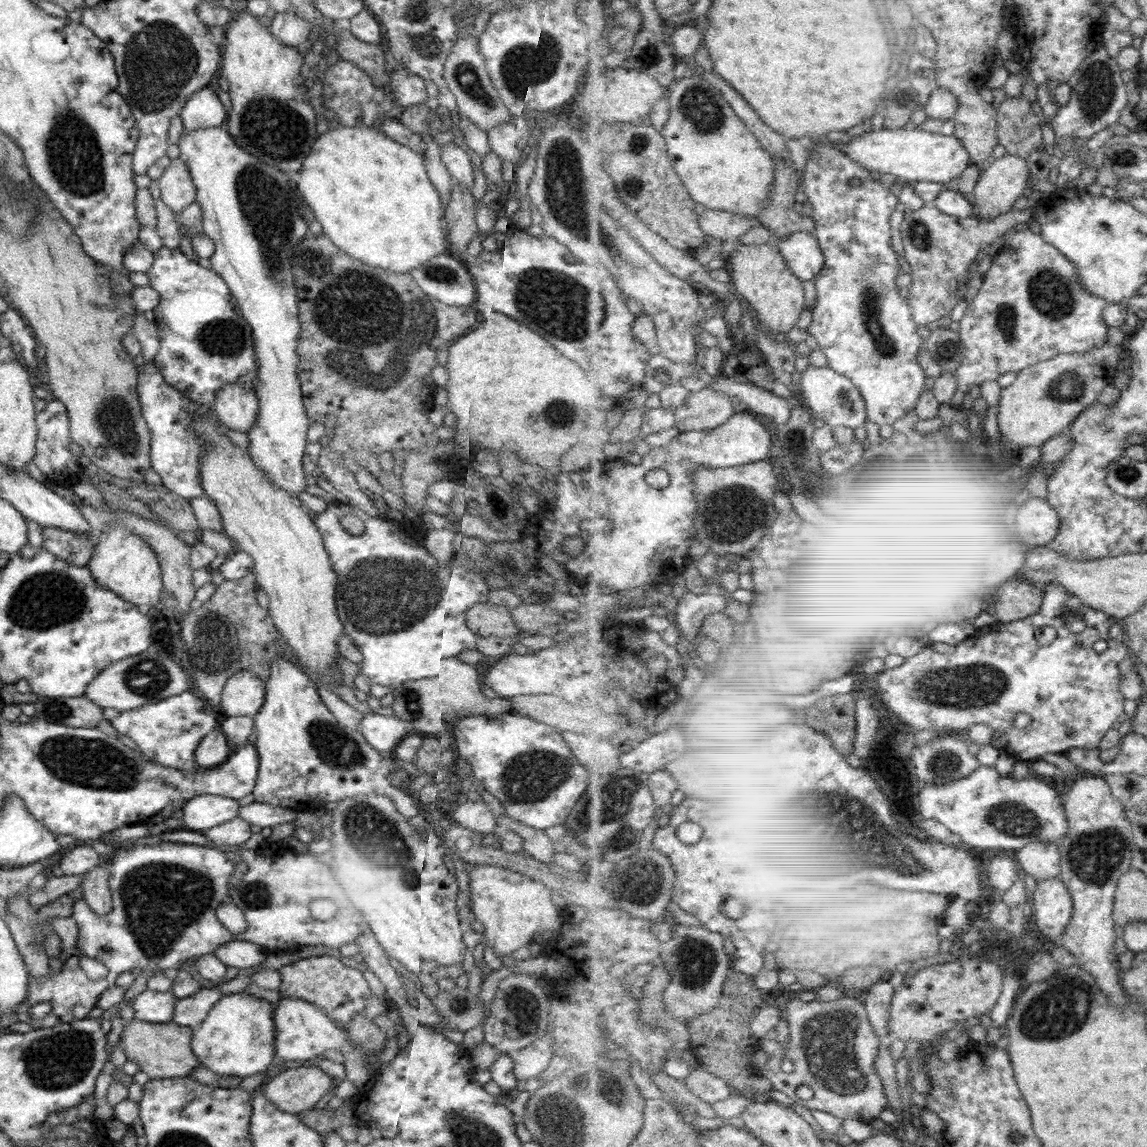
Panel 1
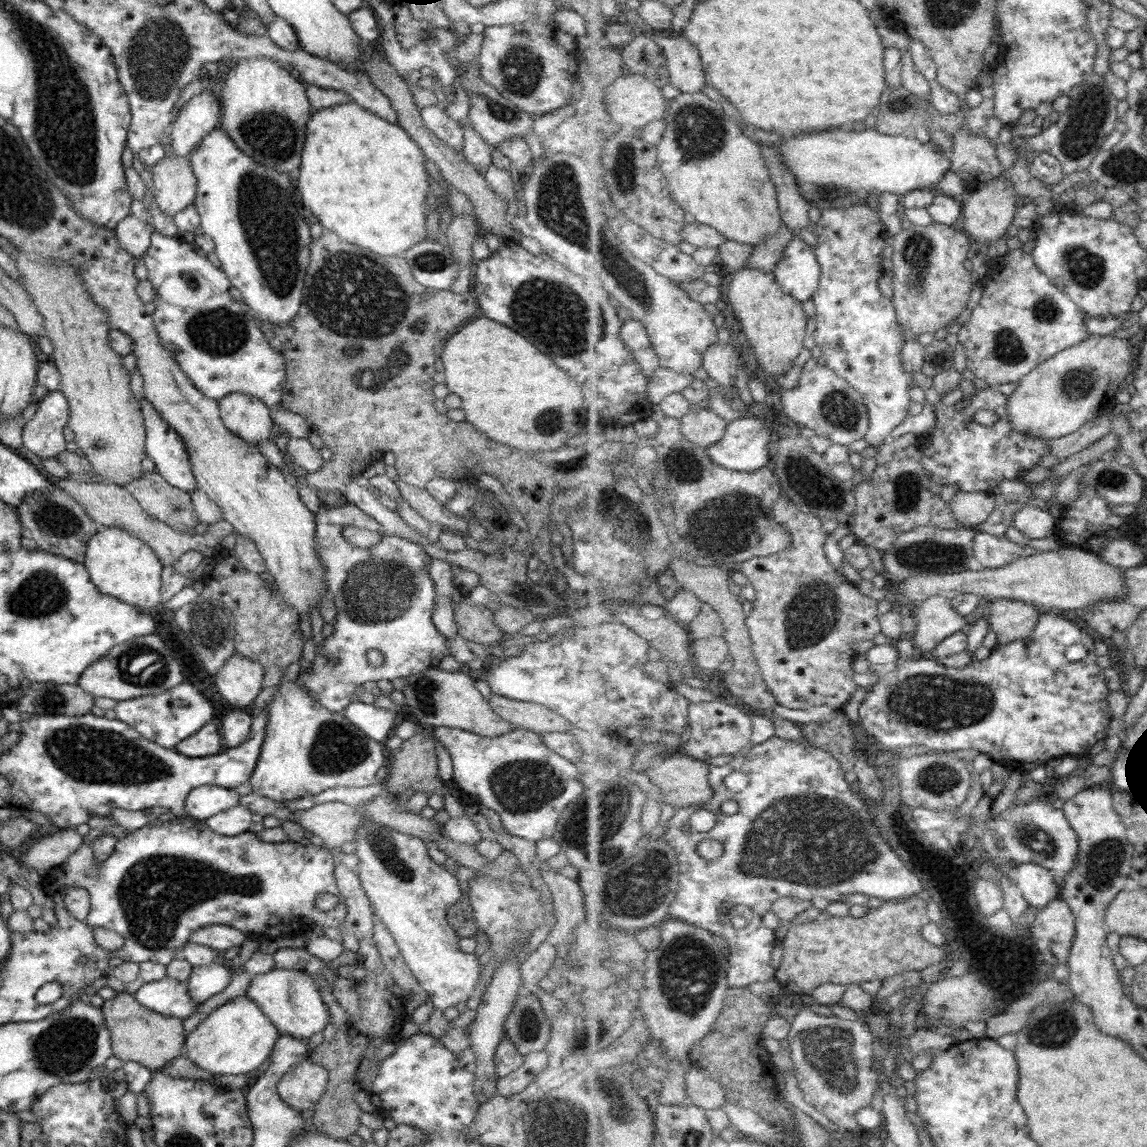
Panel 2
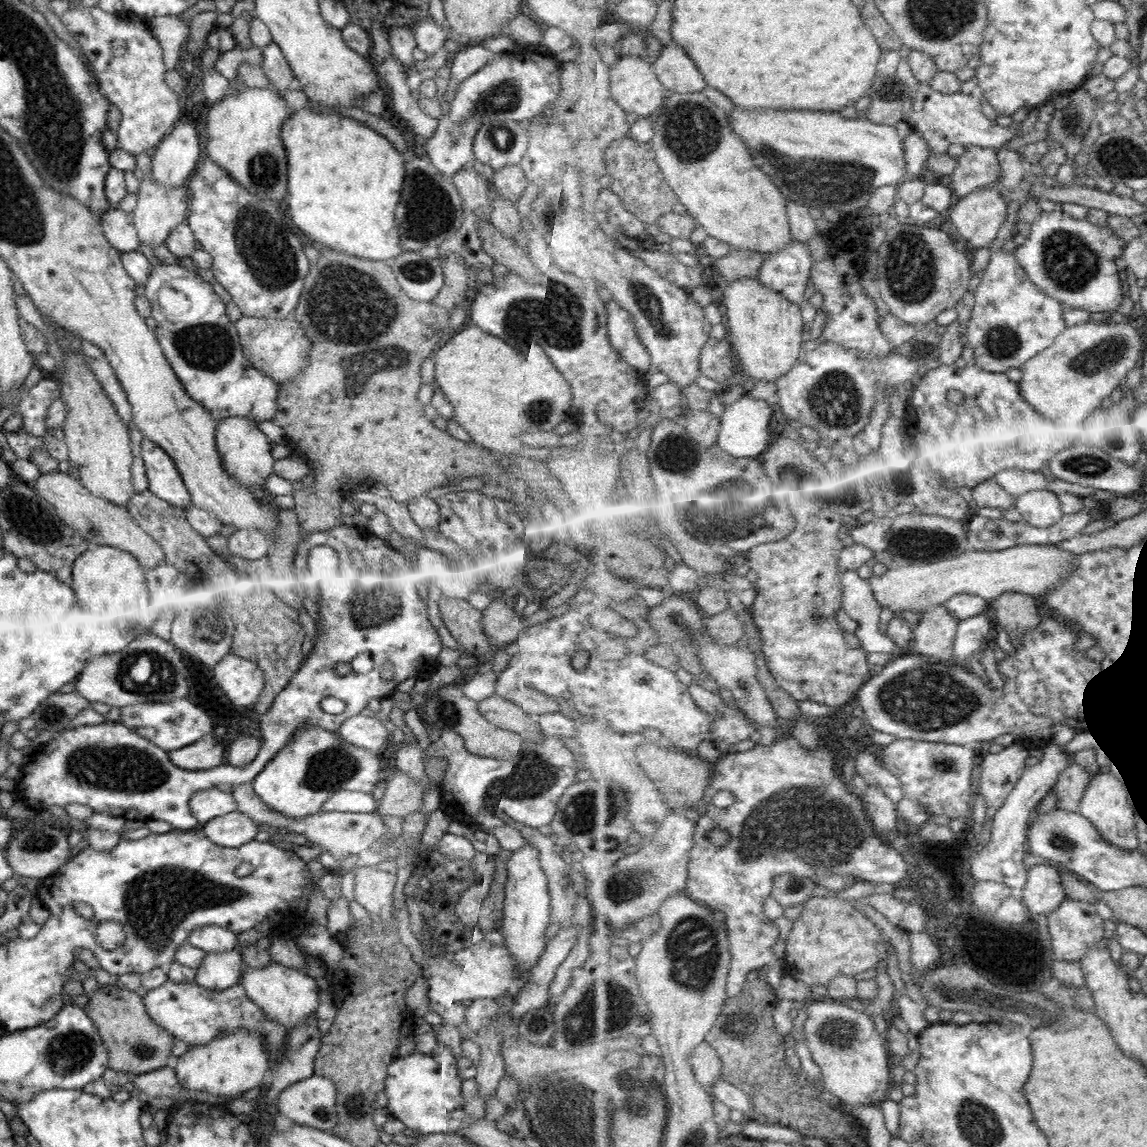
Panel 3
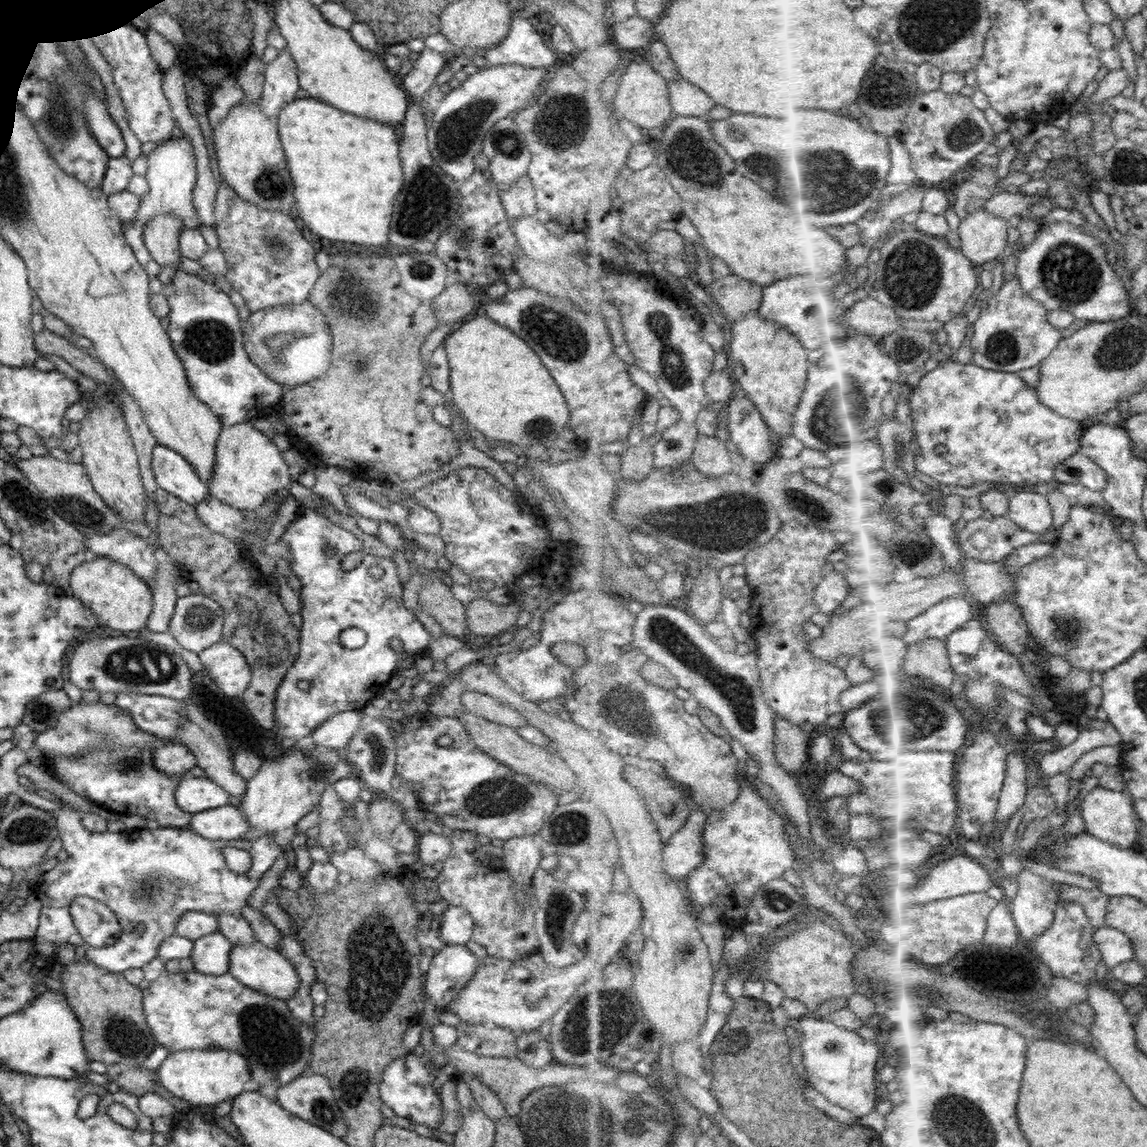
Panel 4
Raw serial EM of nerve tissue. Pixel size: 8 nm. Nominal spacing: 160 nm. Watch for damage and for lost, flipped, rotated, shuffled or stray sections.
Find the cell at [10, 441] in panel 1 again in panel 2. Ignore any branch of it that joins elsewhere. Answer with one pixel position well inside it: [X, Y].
[9, 369]

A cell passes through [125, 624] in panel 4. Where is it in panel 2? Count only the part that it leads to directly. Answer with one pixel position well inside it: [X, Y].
[119, 565]

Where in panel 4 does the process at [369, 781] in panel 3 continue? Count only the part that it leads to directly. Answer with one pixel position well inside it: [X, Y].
[284, 790]

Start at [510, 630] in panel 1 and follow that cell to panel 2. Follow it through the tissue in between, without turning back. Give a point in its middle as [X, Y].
[475, 624]

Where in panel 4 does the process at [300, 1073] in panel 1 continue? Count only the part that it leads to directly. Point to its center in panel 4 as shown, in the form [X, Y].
[309, 1097]

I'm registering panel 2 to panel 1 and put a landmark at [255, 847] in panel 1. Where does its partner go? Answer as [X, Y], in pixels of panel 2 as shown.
[256, 838]

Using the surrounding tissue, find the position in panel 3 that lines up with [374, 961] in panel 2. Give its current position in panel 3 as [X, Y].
[379, 971]

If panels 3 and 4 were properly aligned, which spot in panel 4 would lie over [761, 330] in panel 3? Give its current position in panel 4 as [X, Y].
[767, 346]

